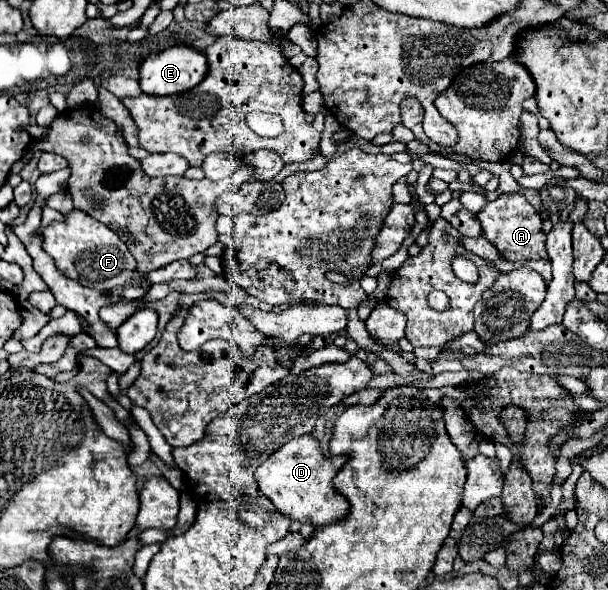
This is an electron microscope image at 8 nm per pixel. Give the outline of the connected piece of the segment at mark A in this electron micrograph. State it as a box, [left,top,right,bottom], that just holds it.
[478,194,548,262]

